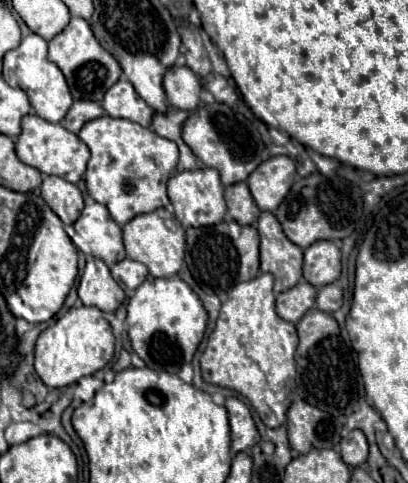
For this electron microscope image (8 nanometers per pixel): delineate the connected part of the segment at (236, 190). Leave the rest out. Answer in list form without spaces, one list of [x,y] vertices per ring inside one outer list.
[[[245,182],[231,184],[225,188],[225,202],[227,202],[227,212],[229,216],[239,222],[241,226],[255,224],[259,218],[259,206],[255,204],[249,188]]]

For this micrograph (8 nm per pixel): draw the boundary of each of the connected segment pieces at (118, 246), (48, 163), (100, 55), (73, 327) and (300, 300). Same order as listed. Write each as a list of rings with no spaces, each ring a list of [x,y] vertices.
[[[95,202],[85,206],[73,228],[85,242],[89,242],[93,256],[101,258],[107,266],[117,264],[127,256],[123,248],[121,226],[111,218],[103,204]]]
[[[27,114],[21,126],[23,126],[23,132],[15,144],[15,150],[21,162],[37,168],[43,174],[63,176],[63,180],[71,180],[71,184],[77,184],[83,178],[87,160],[89,160],[89,148],[73,132],[67,132],[61,124],[47,122],[35,114]]]
[[[71,18],[69,26],[49,42],[49,60],[57,64],[59,70],[65,74],[75,100],[93,100],[101,104],[107,88],[111,88],[111,84],[115,84],[115,80],[119,80],[121,76],[117,60],[97,42],[89,22],[83,18]]]
[[[81,306],[67,310],[55,324],[45,328],[35,342],[35,370],[49,388],[75,384],[83,376],[93,376],[109,364],[115,352],[115,336],[99,308]]]
[[[299,282],[291,290],[277,294],[277,314],[283,320],[295,324],[303,318],[303,314],[309,308],[315,306],[315,296],[317,296],[315,286],[311,286],[307,282]]]

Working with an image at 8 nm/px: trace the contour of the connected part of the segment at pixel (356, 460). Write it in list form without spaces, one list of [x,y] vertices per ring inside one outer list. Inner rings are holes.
[[[351,430],[343,436],[341,440],[341,458],[345,464],[349,466],[363,466],[365,460],[367,460],[367,452],[369,452],[369,446],[367,446],[367,438],[361,430]]]

